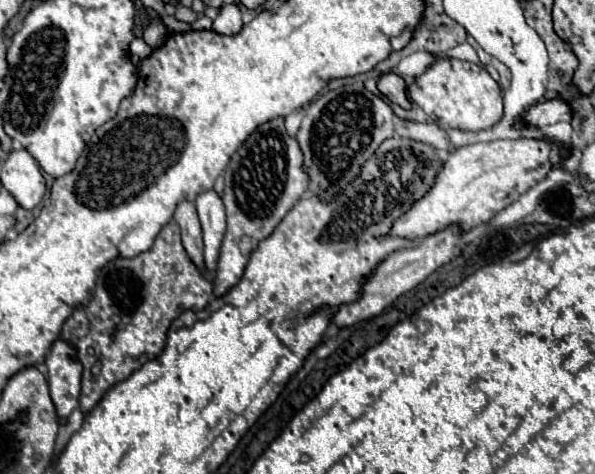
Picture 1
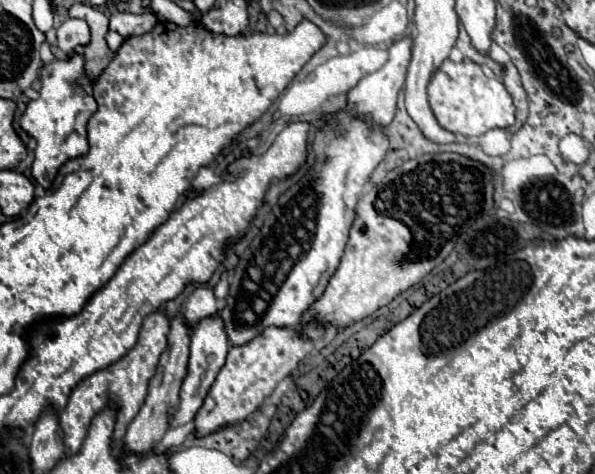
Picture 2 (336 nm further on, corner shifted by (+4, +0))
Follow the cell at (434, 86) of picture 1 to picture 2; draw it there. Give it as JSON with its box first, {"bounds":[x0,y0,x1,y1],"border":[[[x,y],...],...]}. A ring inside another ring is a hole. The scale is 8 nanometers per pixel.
{"bounds":[428,60,514,136],"border":[[[446,60],[428,84],[430,108],[442,128],[462,134],[462,136],[480,136],[492,128],[508,128],[514,124],[514,104],[512,96],[504,84],[482,70],[480,64],[464,60],[452,62]]]}

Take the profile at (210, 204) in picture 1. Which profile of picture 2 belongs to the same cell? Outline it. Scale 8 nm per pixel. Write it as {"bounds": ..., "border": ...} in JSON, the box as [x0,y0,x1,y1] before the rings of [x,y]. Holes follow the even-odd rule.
{"bounds":[184,284,218,326],"border":[[[208,284],[198,286],[192,296],[188,298],[186,306],[184,306],[184,314],[186,314],[186,322],[190,326],[196,326],[196,322],[200,318],[212,316],[218,312],[218,304],[216,304],[216,296],[214,296],[214,288],[210,288]]]}

